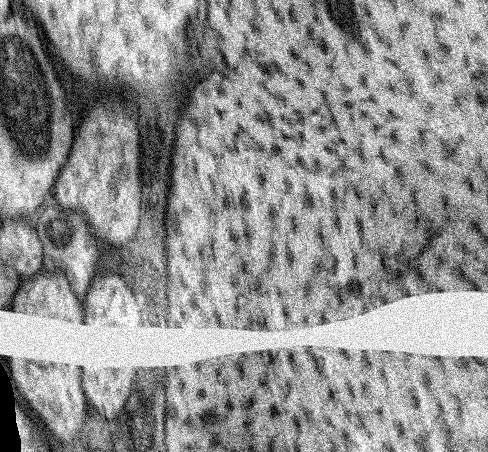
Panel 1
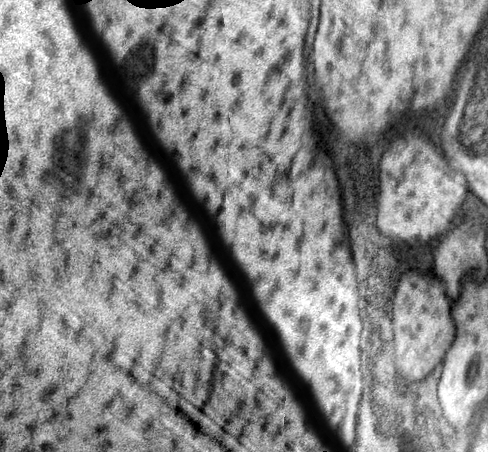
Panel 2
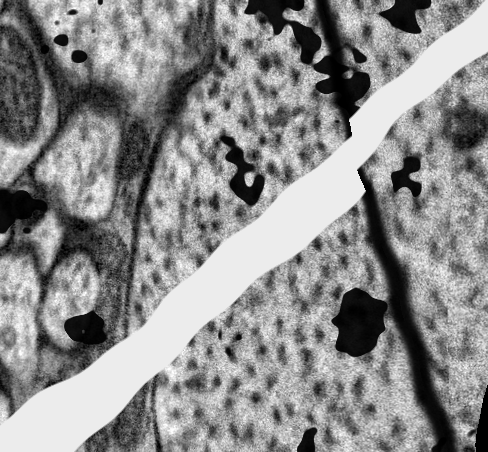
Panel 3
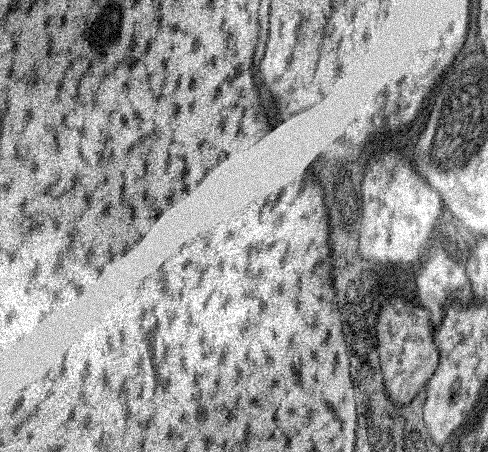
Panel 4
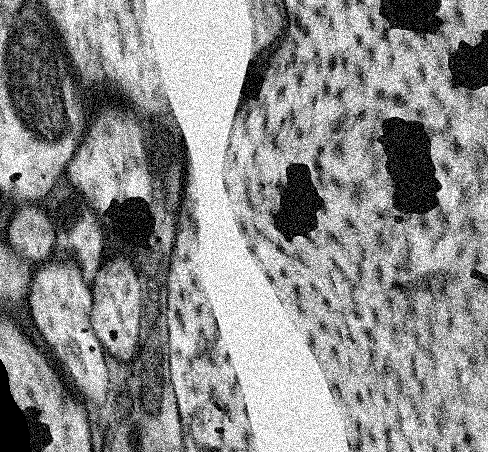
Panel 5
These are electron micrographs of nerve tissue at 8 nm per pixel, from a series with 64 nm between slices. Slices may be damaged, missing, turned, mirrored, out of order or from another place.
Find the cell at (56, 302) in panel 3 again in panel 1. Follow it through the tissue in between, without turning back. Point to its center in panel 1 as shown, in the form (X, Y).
(112, 319)

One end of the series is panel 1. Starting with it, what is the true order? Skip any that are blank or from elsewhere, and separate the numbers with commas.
1, 3, 5, 4, 2

